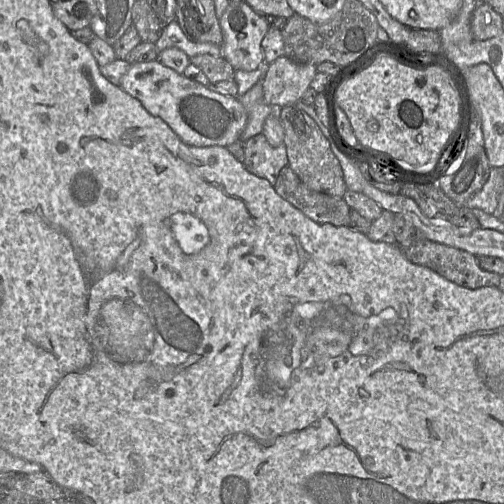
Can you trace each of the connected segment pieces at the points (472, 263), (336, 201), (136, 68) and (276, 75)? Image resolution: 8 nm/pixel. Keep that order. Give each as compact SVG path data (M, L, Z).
M422 239L409 247L402 248L402 253L413 264L425 266L466 288L498 286L500 281L501 275L481 269L476 256L428 239Z
M288 165L280 170L273 187L279 196L313 221L348 226L350 207L344 199L309 189Z
M158 59L131 64L121 78L120 87L139 100L151 115L161 118L184 143L191 146L228 146L238 140L247 122L247 111L238 97L213 92L206 86L163 65Z
M278 57L268 64L263 79L263 98L273 108L294 105L300 100L317 73L316 65Z

